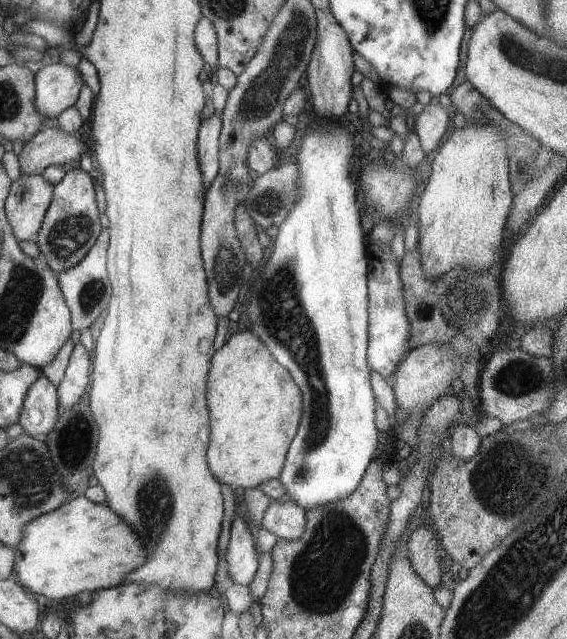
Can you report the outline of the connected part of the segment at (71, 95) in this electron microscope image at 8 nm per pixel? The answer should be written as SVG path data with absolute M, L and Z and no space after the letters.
M56 62L34 73L34 106L42 116L53 119L73 106L83 84L78 71Z

